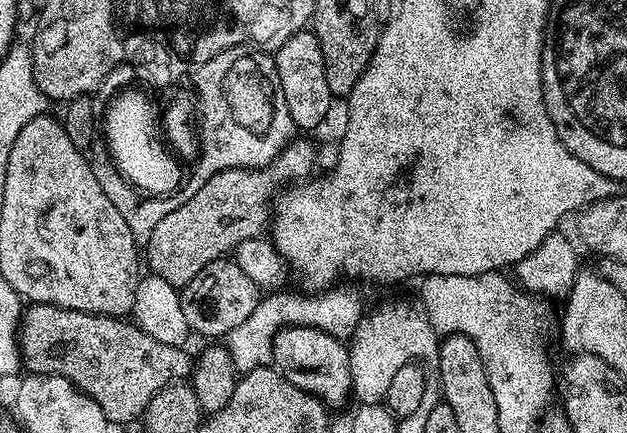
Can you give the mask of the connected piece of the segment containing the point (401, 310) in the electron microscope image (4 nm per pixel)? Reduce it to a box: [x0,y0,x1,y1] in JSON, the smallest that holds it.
[349,300,440,405]

